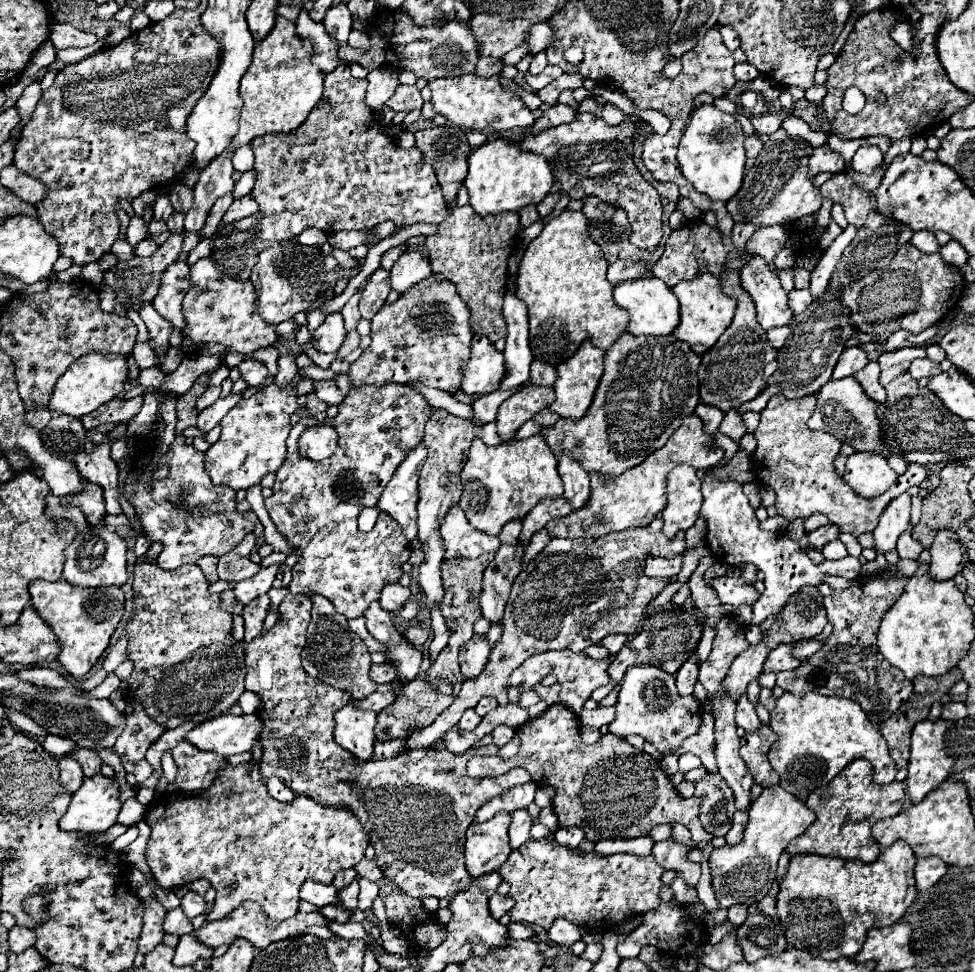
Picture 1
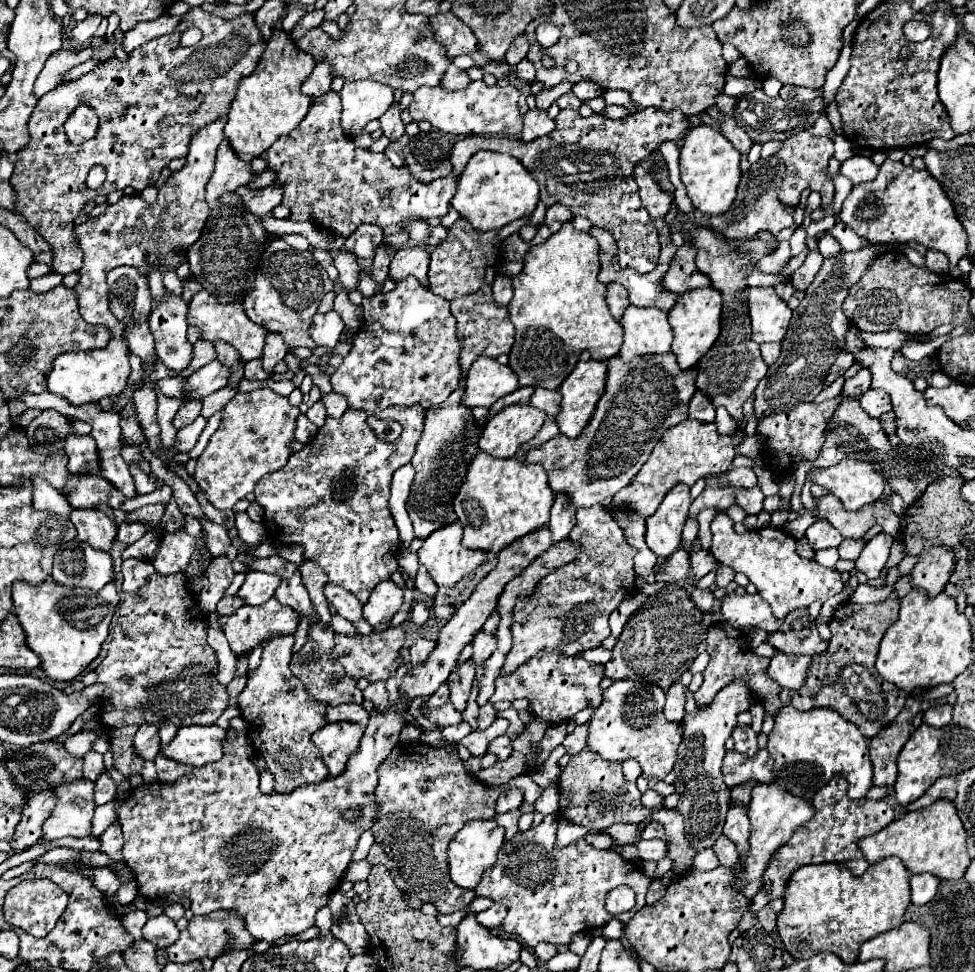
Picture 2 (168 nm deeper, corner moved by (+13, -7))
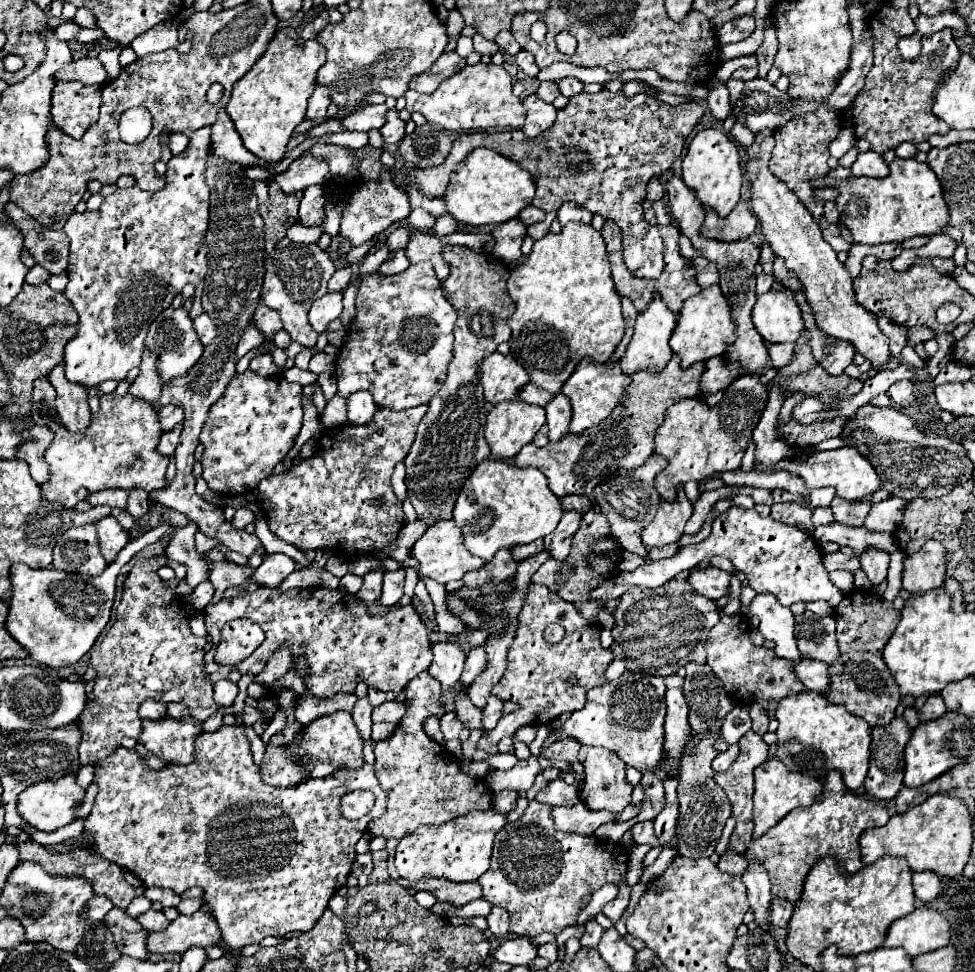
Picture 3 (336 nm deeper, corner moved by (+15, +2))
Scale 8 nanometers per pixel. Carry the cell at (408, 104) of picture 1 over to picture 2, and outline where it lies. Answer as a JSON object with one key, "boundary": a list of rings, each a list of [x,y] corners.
{"boundary":[[[392,105],[382,117],[380,117],[380,129],[382,133],[390,139],[390,141],[398,141],[406,131],[404,131],[404,123],[400,119],[400,109],[398,105]]]}

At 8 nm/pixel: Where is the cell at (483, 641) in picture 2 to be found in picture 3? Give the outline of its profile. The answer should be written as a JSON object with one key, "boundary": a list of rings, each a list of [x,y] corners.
{"boundary":[[[474,646],[468,650],[466,654],[466,664],[464,664],[464,672],[460,678],[462,686],[470,686],[474,682],[474,678],[484,670],[486,664],[486,652],[484,646]]]}

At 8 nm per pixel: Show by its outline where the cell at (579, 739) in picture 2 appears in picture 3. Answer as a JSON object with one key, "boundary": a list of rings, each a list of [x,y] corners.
{"boundary":[[[562,738],[562,740],[554,742],[550,748],[542,750],[542,756],[544,756],[544,758],[554,758],[554,760],[574,762],[580,746],[582,746],[582,744],[580,744],[576,738]]]}

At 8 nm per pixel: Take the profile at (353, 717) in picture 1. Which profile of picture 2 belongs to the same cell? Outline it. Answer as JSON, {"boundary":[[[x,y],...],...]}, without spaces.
{"boundary":[[[328,723],[312,735],[312,741],[322,751],[322,759],[328,767],[330,777],[338,777],[354,751],[358,751],[358,743],[362,739],[362,727],[356,723]]]}

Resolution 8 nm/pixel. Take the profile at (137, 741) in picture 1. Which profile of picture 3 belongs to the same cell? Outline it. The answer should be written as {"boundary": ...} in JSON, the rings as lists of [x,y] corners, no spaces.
{"boundary":[[[146,700],[142,706],[140,706],[140,720],[160,720],[160,718],[166,718],[166,706],[156,702],[156,700]]]}

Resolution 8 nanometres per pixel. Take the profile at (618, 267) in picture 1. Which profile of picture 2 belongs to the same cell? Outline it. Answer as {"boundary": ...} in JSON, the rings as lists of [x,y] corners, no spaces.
{"boundary":[[[610,283],[606,285],[608,287],[608,305],[610,305],[610,313],[614,315],[614,319],[622,319],[626,307],[630,305],[630,299],[628,299],[628,291],[618,285],[618,283]]]}

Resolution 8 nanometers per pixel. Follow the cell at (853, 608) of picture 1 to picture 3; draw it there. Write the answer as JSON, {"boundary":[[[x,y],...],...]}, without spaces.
{"boundary":[[[854,590],[834,608],[834,618],[840,658],[828,666],[830,688],[824,692],[824,698],[830,704],[846,706],[850,714],[864,718],[870,728],[888,726],[902,694],[890,670],[884,666],[882,648],[892,636],[892,630],[900,620],[900,612],[892,606],[892,602],[876,594]]]}

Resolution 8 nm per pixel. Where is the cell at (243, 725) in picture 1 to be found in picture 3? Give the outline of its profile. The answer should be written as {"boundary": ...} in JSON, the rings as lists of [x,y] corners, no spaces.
{"boundary":[[[164,718],[160,722],[142,722],[142,742],[152,754],[168,764],[194,762],[194,738],[202,734],[202,722],[196,718]]]}

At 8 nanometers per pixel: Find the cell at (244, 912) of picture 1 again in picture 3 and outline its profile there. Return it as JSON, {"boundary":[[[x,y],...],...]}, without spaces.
{"boundary":[[[198,910],[190,916],[178,916],[170,922],[170,926],[162,932],[148,934],[148,950],[166,954],[178,952],[184,954],[190,946],[210,948],[218,944],[218,926],[216,920],[206,912]]]}

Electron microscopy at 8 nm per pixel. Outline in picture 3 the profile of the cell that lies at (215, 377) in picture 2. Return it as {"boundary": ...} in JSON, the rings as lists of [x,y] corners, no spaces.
{"boundary":[[[248,326],[248,330],[242,332],[242,336],[240,336],[240,340],[238,340],[238,346],[236,346],[236,350],[234,350],[236,360],[242,358],[242,356],[244,356],[246,352],[250,352],[252,348],[260,346],[262,342],[264,342],[264,338],[260,338],[260,330],[256,330],[256,326]]]}

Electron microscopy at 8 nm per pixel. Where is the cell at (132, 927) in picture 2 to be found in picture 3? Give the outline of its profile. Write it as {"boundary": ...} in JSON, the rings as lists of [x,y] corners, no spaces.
{"boundary":[[[140,896],[140,898],[134,898],[134,900],[130,902],[130,906],[126,908],[126,914],[128,914],[130,918],[136,918],[140,912],[146,912],[150,906],[152,906],[152,902],[150,902],[148,898]]]}

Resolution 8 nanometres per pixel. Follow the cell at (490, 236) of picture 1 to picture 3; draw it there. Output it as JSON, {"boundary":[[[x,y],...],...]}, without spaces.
{"boundary":[[[444,246],[442,258],[450,264],[450,274],[442,282],[442,290],[458,312],[454,326],[454,360],[450,362],[442,392],[428,404],[428,412],[418,424],[416,440],[404,458],[408,500],[426,526],[432,526],[438,518],[452,518],[454,502],[464,480],[490,456],[490,446],[484,438],[484,396],[480,384],[474,384],[476,366],[480,358],[496,352],[498,344],[510,340],[512,330],[508,318],[514,312],[514,302],[506,292],[510,270],[500,266],[492,254],[478,254],[464,246]]]}

